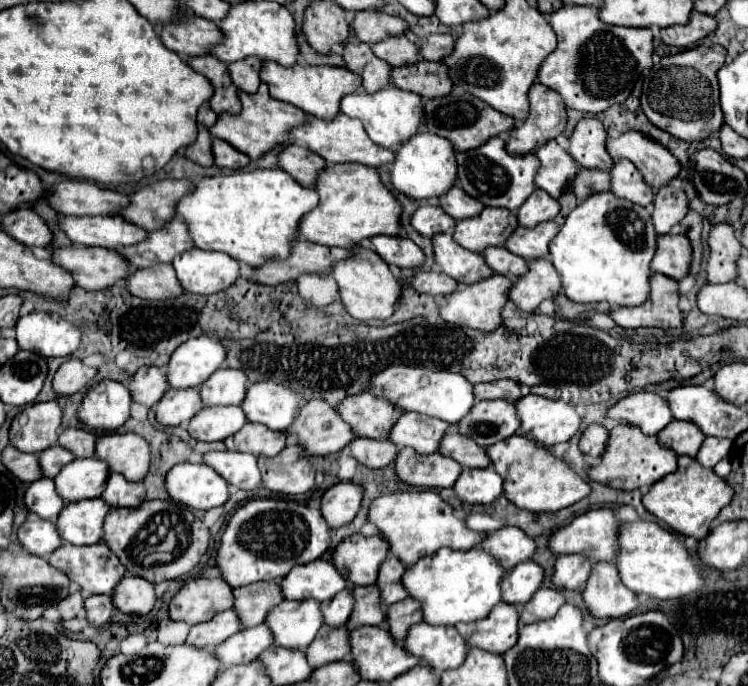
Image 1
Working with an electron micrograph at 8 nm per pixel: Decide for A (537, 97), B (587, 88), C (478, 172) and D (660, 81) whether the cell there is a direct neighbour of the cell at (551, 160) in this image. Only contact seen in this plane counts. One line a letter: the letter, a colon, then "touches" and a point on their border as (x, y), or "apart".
A: touches (544, 143)
B: apart
C: touches (537, 169)
D: apart

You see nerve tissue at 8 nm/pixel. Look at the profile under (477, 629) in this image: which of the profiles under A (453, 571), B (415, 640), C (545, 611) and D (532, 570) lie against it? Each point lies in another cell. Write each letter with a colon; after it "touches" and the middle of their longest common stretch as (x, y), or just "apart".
A: touches (480, 618)
B: touches (463, 636)
C: touches (519, 616)
D: touches (511, 603)

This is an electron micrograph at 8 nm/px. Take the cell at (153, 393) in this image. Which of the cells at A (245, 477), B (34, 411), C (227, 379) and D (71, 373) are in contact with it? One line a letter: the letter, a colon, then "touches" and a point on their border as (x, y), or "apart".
A: apart
B: apart
C: apart
D: apart

